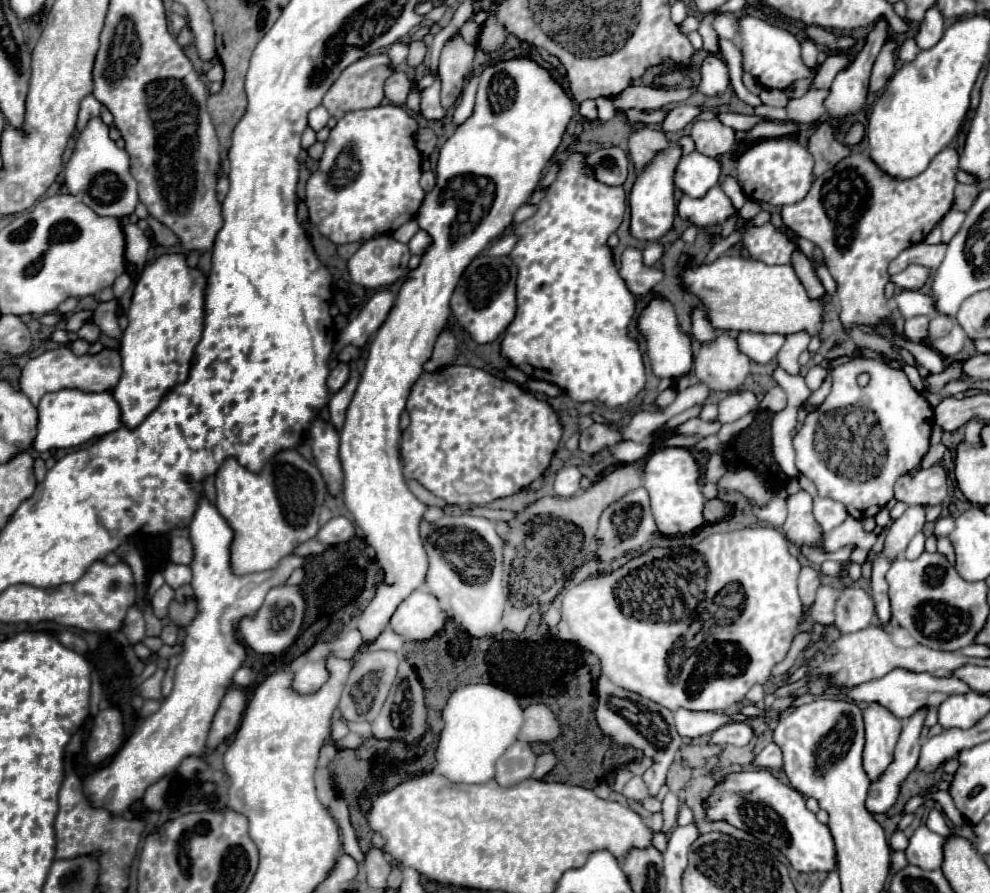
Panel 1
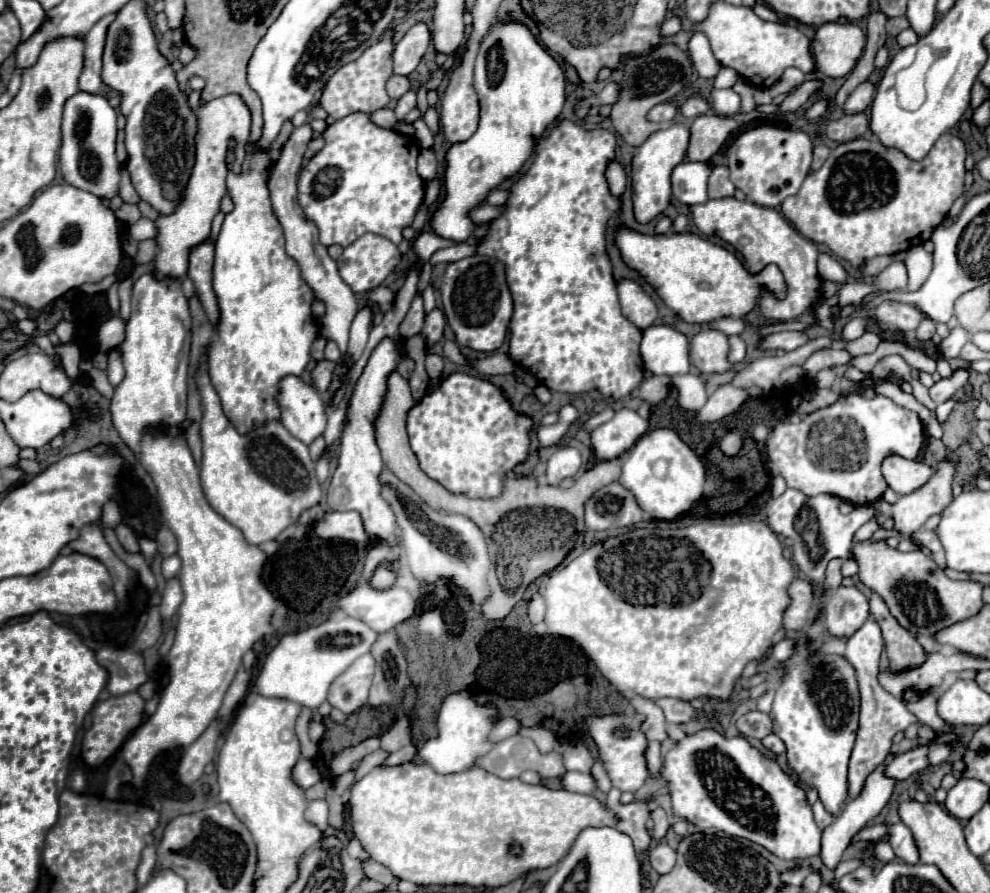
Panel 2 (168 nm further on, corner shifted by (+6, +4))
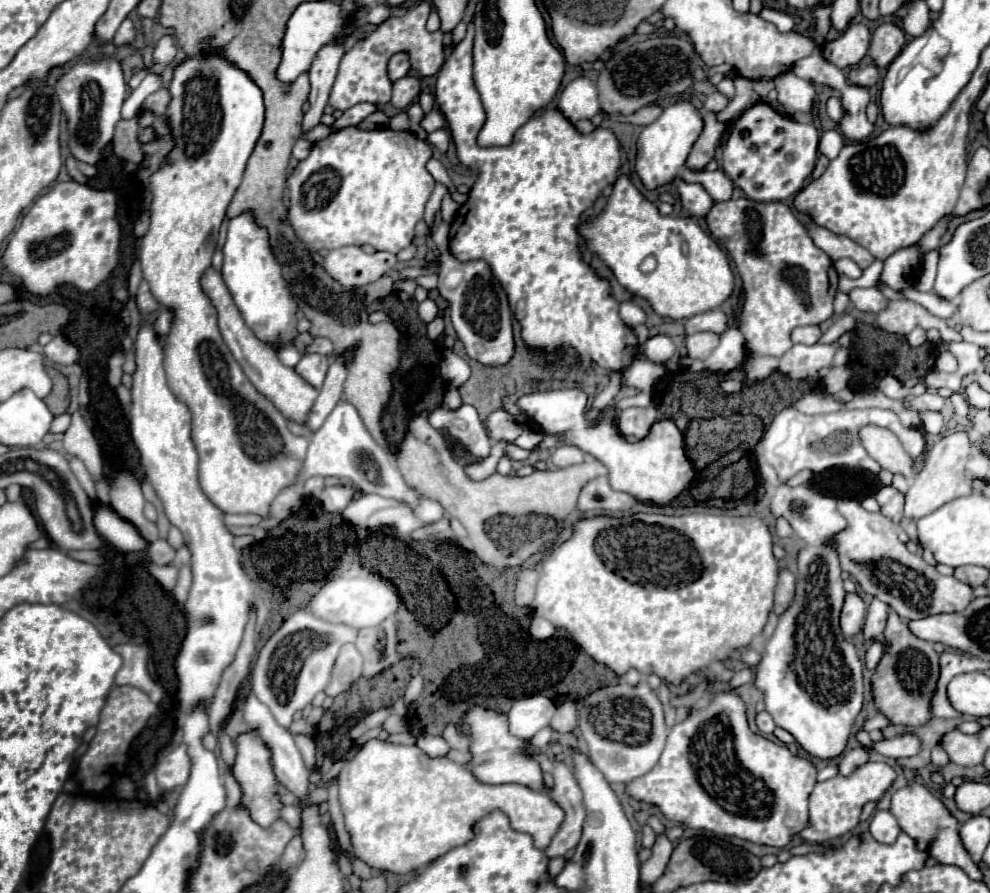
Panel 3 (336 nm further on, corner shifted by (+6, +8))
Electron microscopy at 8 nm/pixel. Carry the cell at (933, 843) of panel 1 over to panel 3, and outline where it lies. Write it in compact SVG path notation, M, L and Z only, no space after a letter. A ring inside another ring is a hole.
M876 811L870 819L870 833L880 843L894 843L900 833L900 827L890 811Z

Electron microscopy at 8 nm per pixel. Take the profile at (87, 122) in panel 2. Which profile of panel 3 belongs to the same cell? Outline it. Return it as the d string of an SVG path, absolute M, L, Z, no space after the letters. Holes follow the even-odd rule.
M110 57L78 61L70 69L66 69L62 77L56 81L54 89L68 117L68 149L78 161L96 163L100 159L100 151L112 141L114 125L121 120L127 88L120 61Z

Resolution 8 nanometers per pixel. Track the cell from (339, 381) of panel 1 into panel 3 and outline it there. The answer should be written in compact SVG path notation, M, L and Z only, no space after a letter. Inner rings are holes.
M306 353L302 355L302 359L298 361L298 365L294 367L296 373L308 381L312 387L320 389L322 387L322 381L326 377L326 371L328 371L328 357L326 355L318 355L318 353Z

